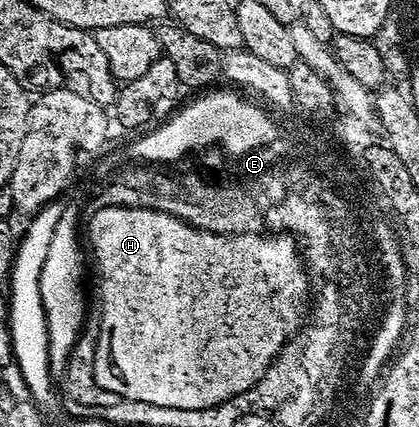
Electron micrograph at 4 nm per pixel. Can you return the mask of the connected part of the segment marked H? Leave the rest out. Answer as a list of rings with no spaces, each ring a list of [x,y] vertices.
[[[123,205],[107,206],[105,209],[99,209],[98,212],[89,216],[89,244],[93,247],[93,256],[97,259],[97,276],[101,279],[101,296],[99,303],[103,306],[102,330],[99,333],[99,342],[95,348],[94,360],[94,380],[103,390],[111,391],[113,394],[119,394],[122,400],[134,400],[135,402],[147,402],[155,406],[171,406],[172,408],[182,408],[183,410],[199,410],[200,408],[215,407],[232,396],[238,396],[248,392],[250,388],[255,387],[263,378],[263,374],[270,368],[274,360],[281,354],[281,349],[285,347],[290,336],[298,331],[301,320],[301,307],[306,307],[307,293],[310,291],[309,274],[305,266],[302,253],[299,251],[298,243],[293,242],[292,235],[282,234],[283,236],[260,236],[257,230],[241,230],[236,234],[222,234],[216,230],[202,230],[200,227],[194,227],[186,219],[172,216],[169,213],[160,212],[151,208],[125,208]]]

